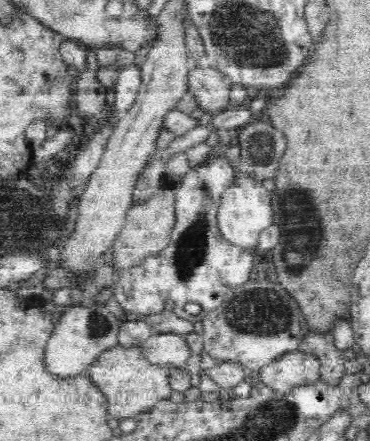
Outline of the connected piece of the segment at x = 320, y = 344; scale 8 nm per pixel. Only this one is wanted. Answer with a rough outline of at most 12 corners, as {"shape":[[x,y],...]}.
{"shape":[[308,332],[297,351],[320,361],[320,381],[338,385],[342,352],[331,332]]}

